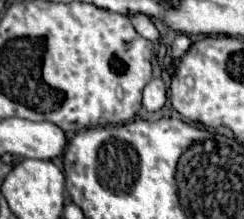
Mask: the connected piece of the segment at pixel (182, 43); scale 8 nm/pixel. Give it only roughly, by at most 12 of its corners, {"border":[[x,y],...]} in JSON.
{"border":[[185,34],[173,40],[173,58],[183,56],[191,46],[191,38]]}

